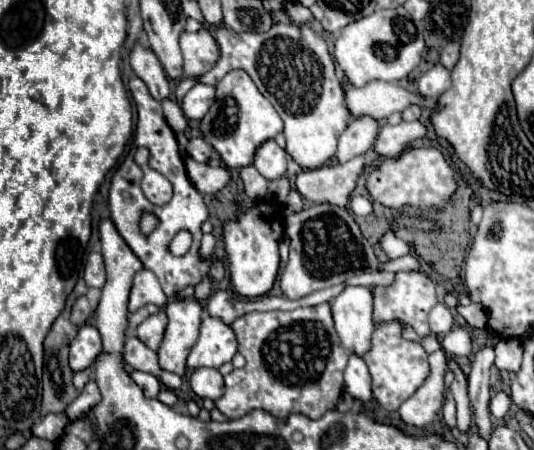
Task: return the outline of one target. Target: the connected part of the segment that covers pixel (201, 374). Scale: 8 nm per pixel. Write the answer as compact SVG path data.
M197 368L191 374L191 388L199 398L217 400L223 396L223 376L215 368Z

